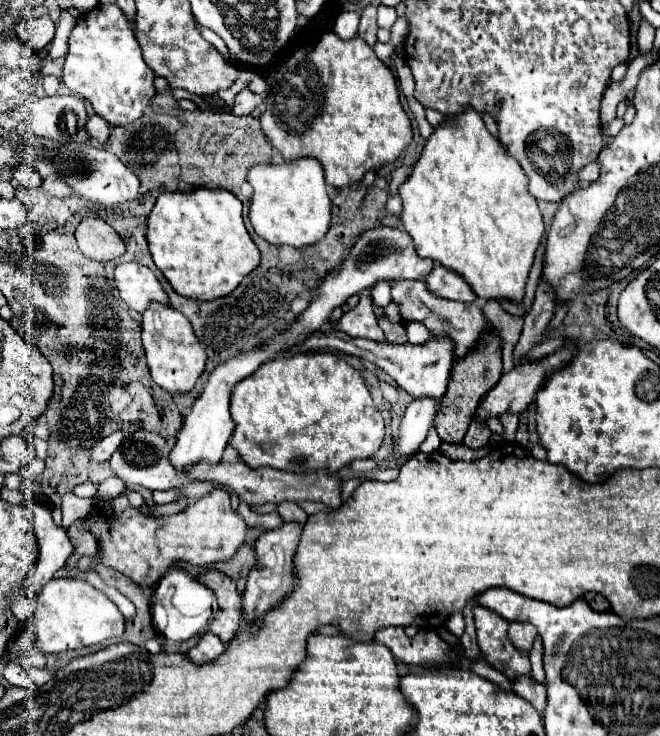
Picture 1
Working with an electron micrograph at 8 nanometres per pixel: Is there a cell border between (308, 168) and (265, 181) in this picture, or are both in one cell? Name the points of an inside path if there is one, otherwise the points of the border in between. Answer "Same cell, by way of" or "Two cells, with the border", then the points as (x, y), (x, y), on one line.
Same cell, by way of (284, 171)

